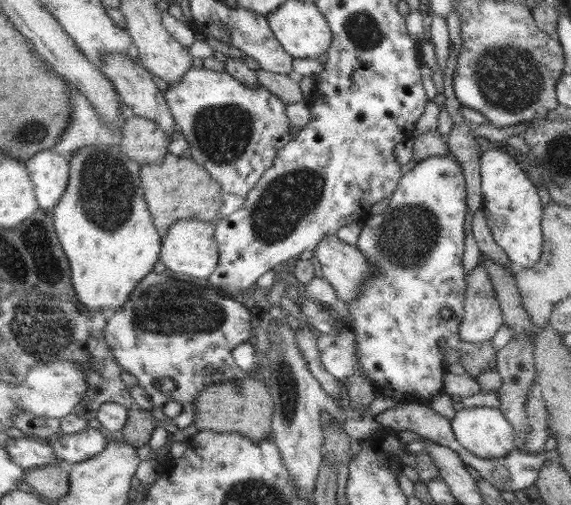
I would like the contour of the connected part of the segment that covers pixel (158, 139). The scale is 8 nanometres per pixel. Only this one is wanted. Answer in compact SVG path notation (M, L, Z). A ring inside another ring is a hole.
M130 114L123 127L121 147L133 160L149 165L163 163L169 152L165 130L149 118Z

